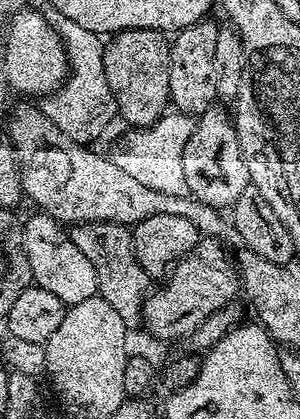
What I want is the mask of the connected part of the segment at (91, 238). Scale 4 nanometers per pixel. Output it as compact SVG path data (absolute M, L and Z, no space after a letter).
M87 222L74 224L71 235L75 246L83 250L87 262L95 266L97 290L99 295L115 308L116 313L126 322L140 317L143 312L145 297L151 288L151 277L145 273L133 257L133 233L126 225L111 222Z

